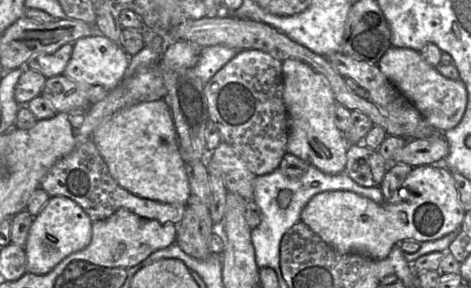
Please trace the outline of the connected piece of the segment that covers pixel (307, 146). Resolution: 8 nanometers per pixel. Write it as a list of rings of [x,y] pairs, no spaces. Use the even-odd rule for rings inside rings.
[[[287,59],[282,63],[284,102],[289,118],[287,153],[306,161],[327,174],[339,174],[346,169],[349,143],[334,121],[336,100],[322,75],[308,64]]]

